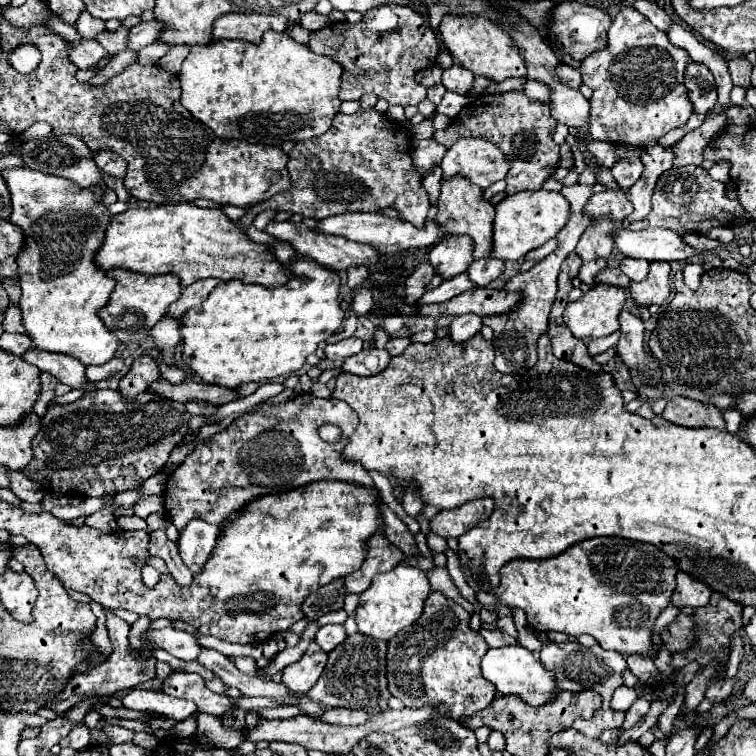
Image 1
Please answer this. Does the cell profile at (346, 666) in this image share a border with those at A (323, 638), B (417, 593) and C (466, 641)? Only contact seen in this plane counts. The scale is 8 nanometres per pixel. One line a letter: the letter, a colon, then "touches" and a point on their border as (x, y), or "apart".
A: touches (337, 645)
B: touches (372, 636)
C: touches (386, 669)

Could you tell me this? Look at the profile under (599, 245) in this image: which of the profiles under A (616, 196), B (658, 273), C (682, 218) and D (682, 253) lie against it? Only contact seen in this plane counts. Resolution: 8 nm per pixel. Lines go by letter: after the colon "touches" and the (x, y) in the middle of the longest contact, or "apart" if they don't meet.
A: touches (604, 216)
B: apart
C: apart
D: touches (610, 239)

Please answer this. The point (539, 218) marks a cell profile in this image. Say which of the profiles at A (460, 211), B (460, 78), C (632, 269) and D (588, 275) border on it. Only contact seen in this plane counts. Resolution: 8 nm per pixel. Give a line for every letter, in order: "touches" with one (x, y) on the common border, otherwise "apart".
A: touches (492, 231)
B: apart
C: apart
D: apart

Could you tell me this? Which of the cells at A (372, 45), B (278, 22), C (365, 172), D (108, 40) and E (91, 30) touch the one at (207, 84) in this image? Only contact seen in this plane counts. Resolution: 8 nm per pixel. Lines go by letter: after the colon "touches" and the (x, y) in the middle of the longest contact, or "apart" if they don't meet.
A: touches (333, 59)
B: touches (250, 41)
C: touches (322, 133)
D: apart
E: apart

